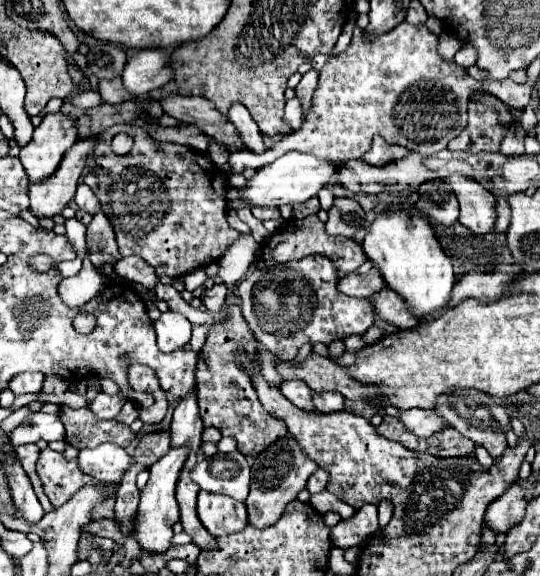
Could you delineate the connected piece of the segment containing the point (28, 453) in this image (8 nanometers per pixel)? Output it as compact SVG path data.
M30 444L30 446L18 446L18 448L16 448L16 454L18 454L20 464L22 464L22 466L24 466L24 470L26 470L26 474L44 512L48 513L54 511L56 508L52 506L48 497L44 493L43 484L40 482L40 478L36 472L36 460L38 460L40 448L38 448L36 444Z

